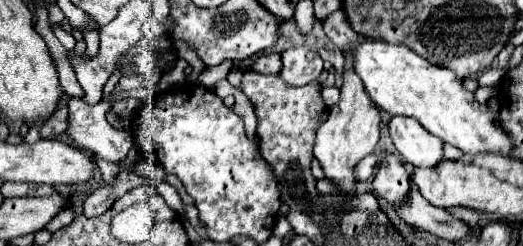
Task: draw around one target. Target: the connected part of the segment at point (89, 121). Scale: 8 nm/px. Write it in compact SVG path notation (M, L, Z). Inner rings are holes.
M103 96L103 100L99 102L99 104L95 104L95 106L89 106L87 102L83 102L83 100L79 100L79 98L71 98L69 100L69 128L67 128L67 134L69 134L69 138L77 144L77 146L81 146L81 148L85 148L85 150L91 150L95 156L99 156L99 158L103 158L103 160L107 160L107 162L113 162L113 164L121 164L123 160L127 160L127 156L129 156L129 150L131 150L131 146L133 146L133 136L131 134L127 134L125 130L117 130L117 128L113 128L109 122L107 122L107 118L105 118L105 114L107 114L107 110L109 110L109 98L105 98Z

